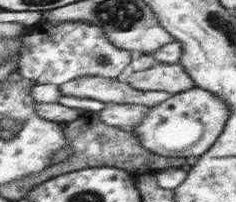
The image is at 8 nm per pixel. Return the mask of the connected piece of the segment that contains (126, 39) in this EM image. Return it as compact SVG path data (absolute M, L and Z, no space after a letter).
M104 25L103 27L118 47L130 49L136 54L152 54L163 45L174 42L175 37L164 27L134 27L134 31L124 31L116 25Z

